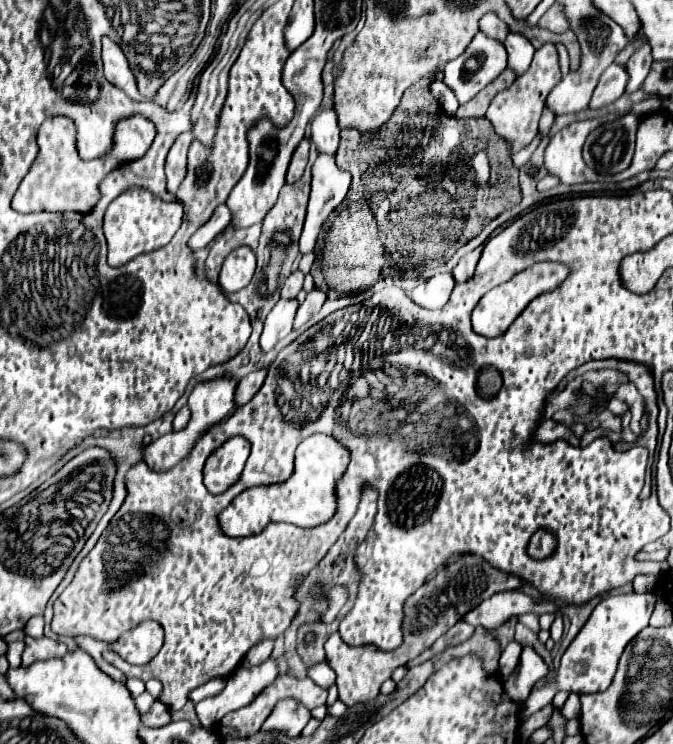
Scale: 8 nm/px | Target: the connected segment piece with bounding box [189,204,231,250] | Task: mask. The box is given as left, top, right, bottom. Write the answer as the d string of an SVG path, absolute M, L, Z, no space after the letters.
M225 204L217 206L217 210L213 212L213 216L191 236L189 240L189 246L193 250L199 250L199 248L205 248L213 238L217 238L227 226L231 224L231 214L229 214L229 208Z

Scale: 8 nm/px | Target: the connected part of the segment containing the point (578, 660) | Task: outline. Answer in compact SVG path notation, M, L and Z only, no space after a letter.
M631 592L631 594L623 594L623 596L603 598L595 606L587 624L575 636L571 646L565 650L561 664L555 670L553 678L529 694L529 698L522 706L522 721L524 722L547 704L551 704L555 694L561 690L575 692L575 694L595 694L595 692L607 690L613 676L615 676L617 662L619 662L625 646L629 644L631 638L635 638L649 624L649 616L653 612L653 606L655 606L653 592L645 592L639 596L633 596L633 592Z

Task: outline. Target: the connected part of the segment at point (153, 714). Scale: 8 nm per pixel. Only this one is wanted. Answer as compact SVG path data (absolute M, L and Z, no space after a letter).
M155 702L155 704L149 708L149 712L141 714L141 720L143 720L145 726L157 728L157 726L165 726L165 724L169 724L169 722L171 722L171 714L169 714L169 710L167 710L163 704Z

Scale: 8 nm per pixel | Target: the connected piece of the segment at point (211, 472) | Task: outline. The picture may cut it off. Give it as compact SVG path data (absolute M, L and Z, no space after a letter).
M241 436L227 440L217 452L207 458L205 486L211 494L223 494L237 478L249 456L249 442Z

